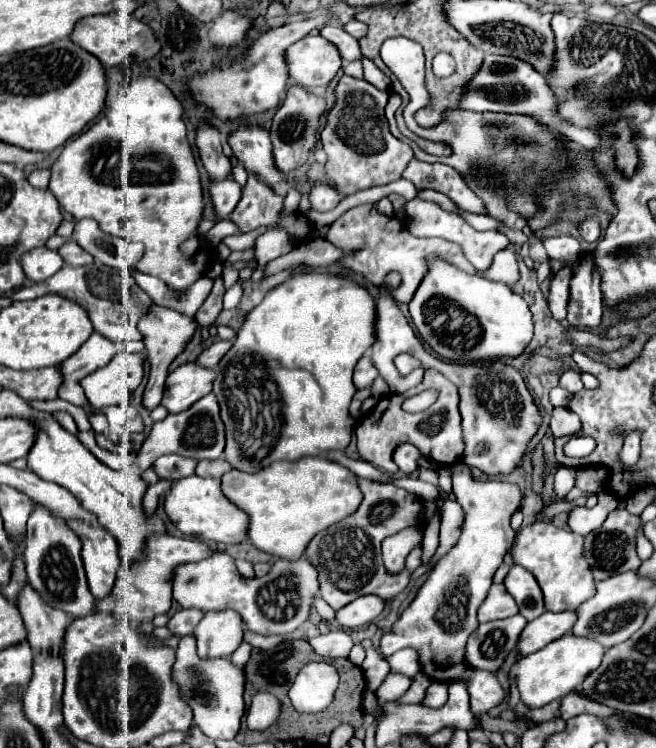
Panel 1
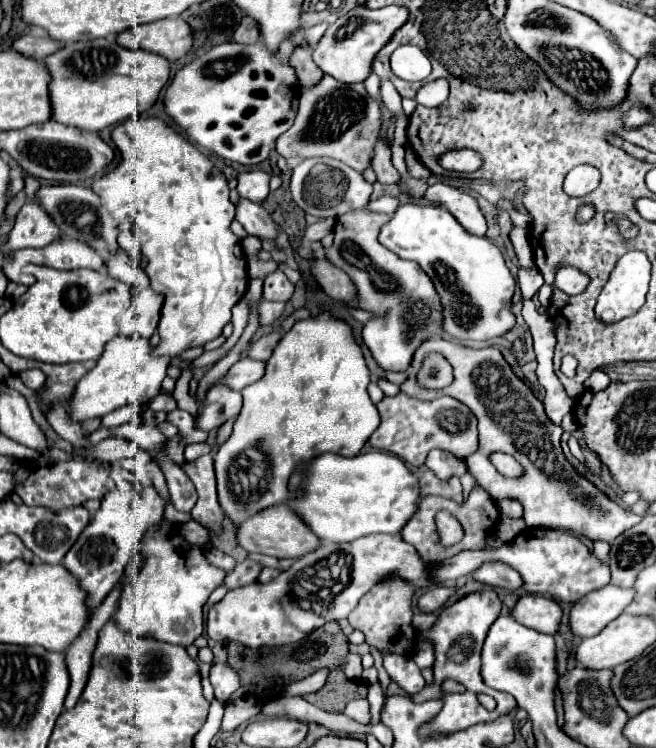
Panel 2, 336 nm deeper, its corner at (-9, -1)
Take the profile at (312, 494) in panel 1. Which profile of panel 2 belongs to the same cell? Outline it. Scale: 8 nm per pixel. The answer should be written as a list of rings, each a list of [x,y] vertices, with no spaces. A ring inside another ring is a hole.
[[[368,452],[354,458],[322,454],[302,466],[290,488],[306,488],[306,494],[288,502],[304,518],[322,542],[352,542],[368,534],[398,534],[418,510],[420,484],[404,460],[386,452]]]

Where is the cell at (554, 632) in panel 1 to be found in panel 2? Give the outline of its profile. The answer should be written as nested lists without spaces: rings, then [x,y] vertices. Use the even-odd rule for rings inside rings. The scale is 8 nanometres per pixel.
[[[604,586],[600,590],[588,592],[582,600],[578,600],[570,612],[572,632],[580,638],[594,636],[614,618],[618,618],[626,606],[634,600],[634,588],[620,586]]]

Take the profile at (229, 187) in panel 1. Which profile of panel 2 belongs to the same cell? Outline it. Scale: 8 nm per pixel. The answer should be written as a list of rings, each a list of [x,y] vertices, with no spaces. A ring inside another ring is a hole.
[[[248,170],[248,172],[238,174],[236,190],[238,190],[240,198],[262,204],[264,198],[268,196],[268,182],[270,182],[270,174],[262,172],[262,170]]]

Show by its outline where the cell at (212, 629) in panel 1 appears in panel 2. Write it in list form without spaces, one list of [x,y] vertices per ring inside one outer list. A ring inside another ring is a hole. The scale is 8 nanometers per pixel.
[[[214,664],[210,670],[210,682],[214,686],[214,696],[220,702],[230,702],[230,696],[238,690],[238,674],[228,664]]]

